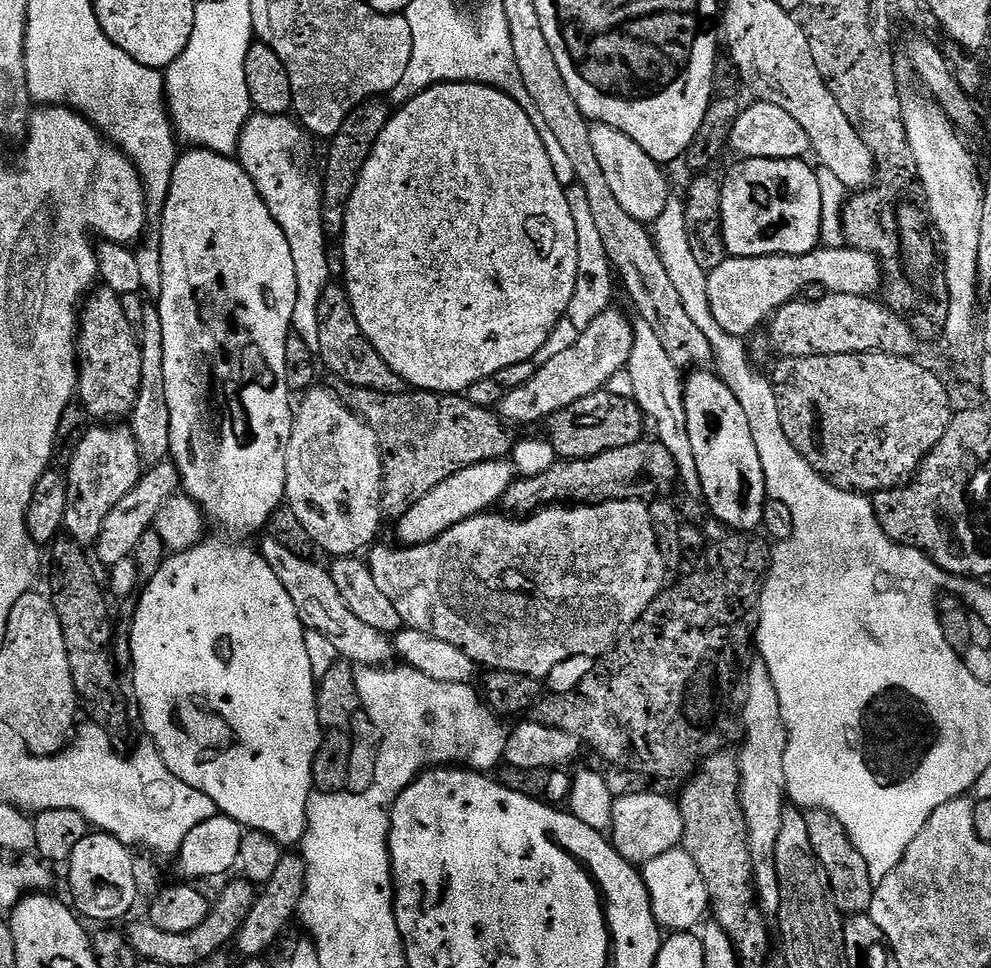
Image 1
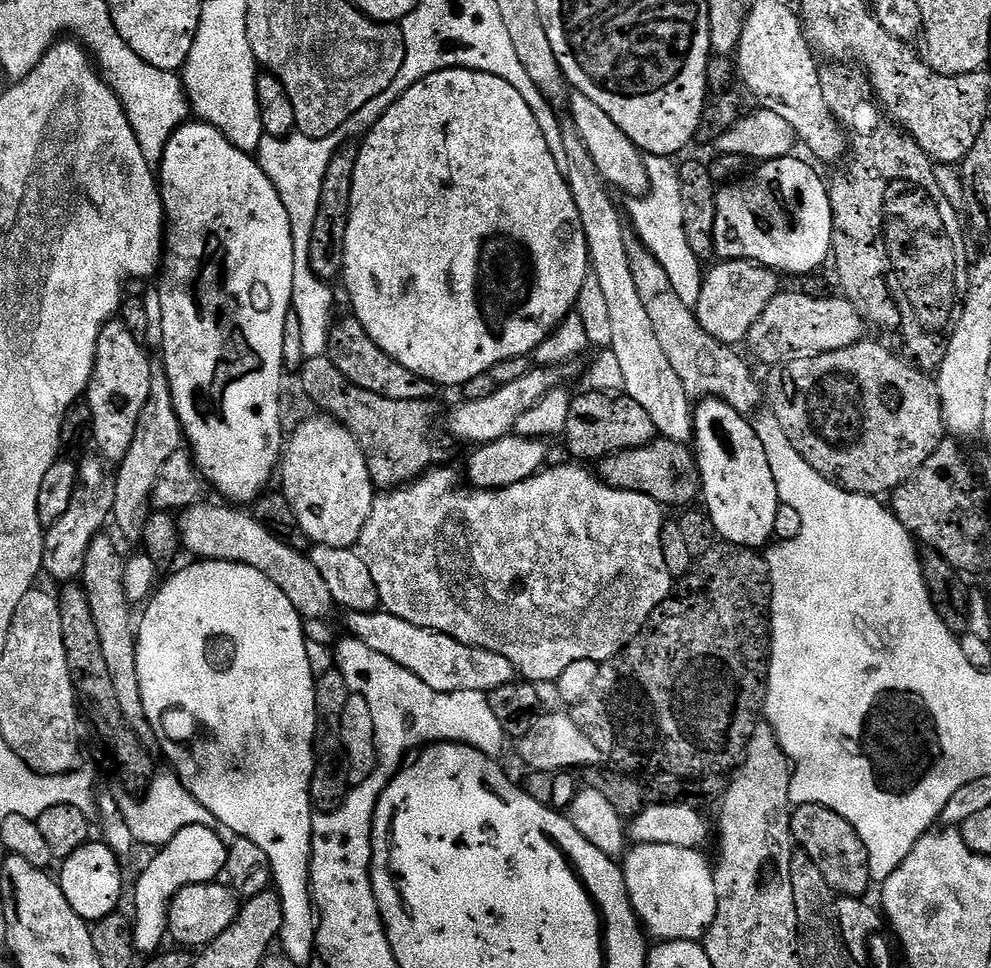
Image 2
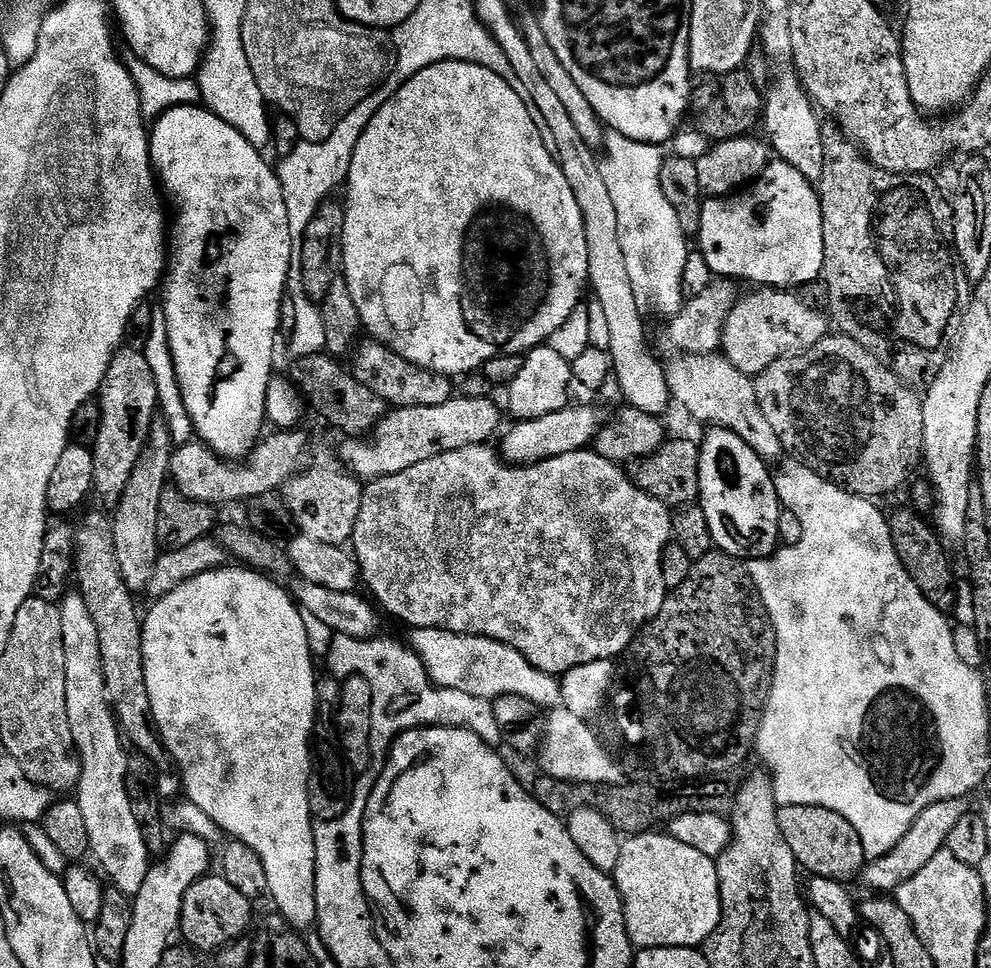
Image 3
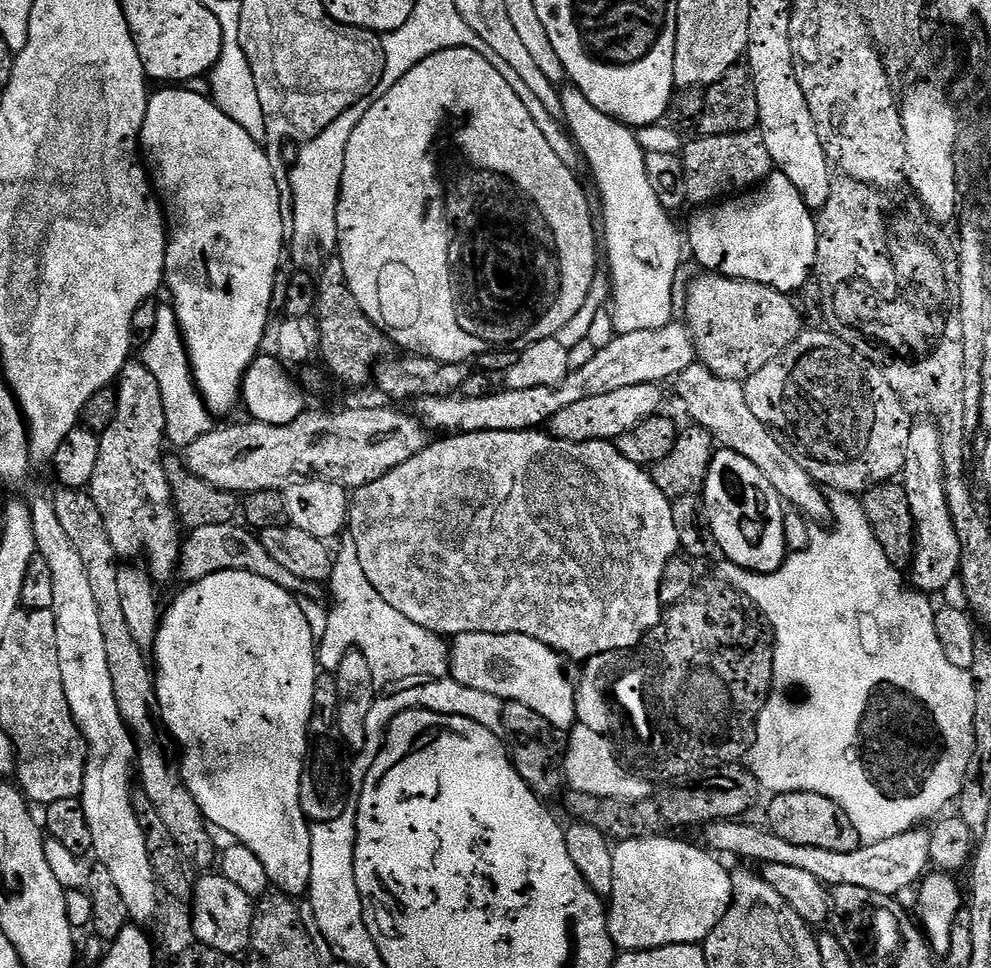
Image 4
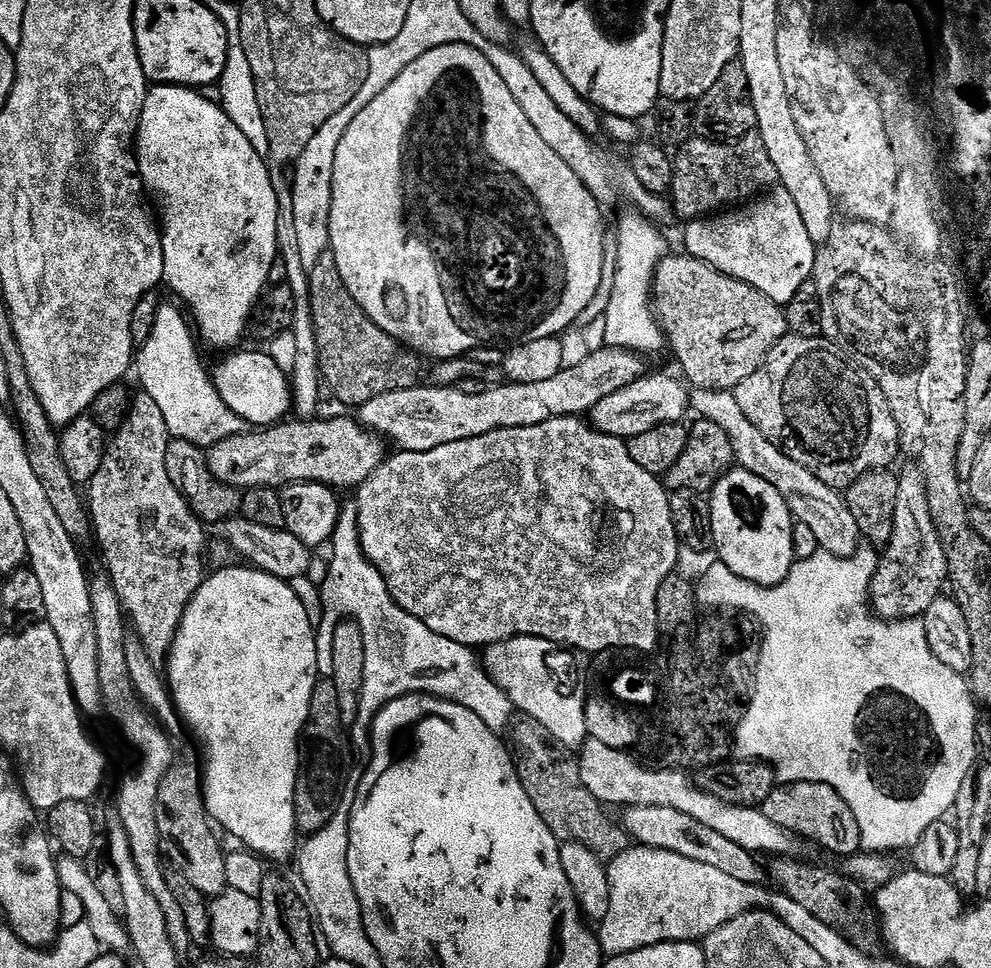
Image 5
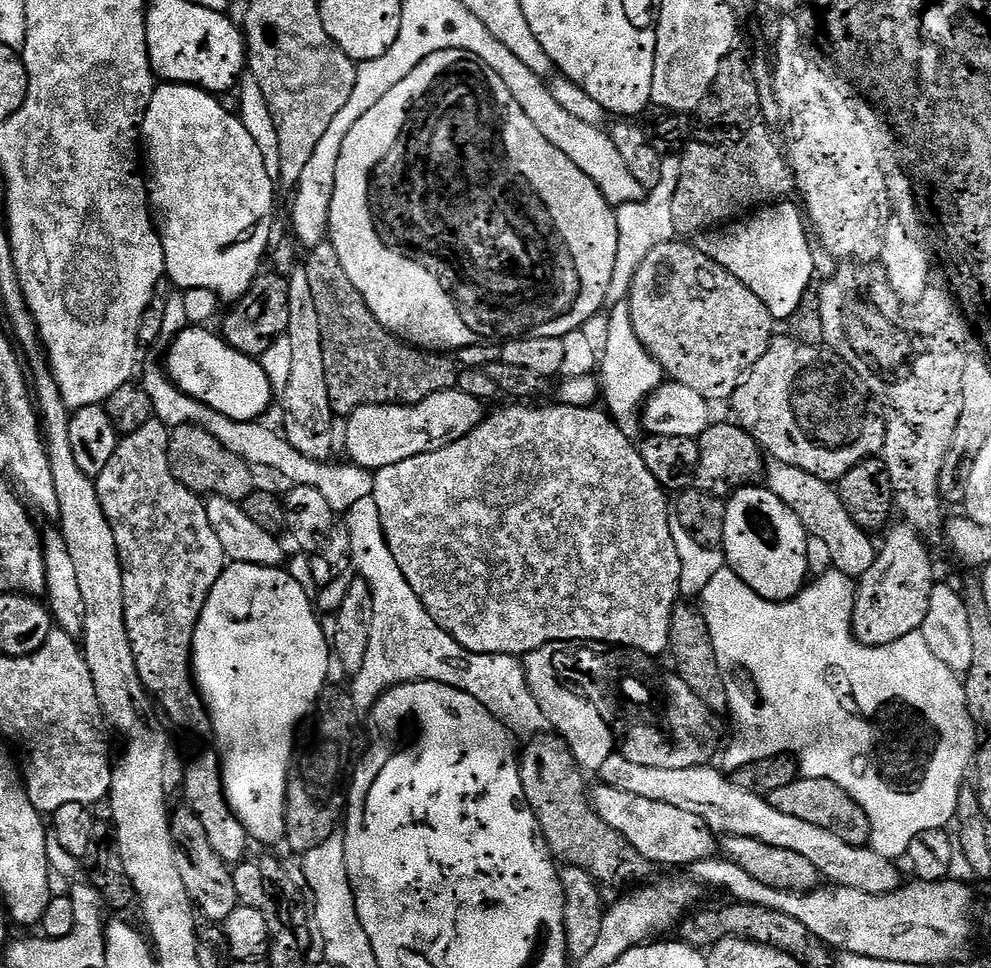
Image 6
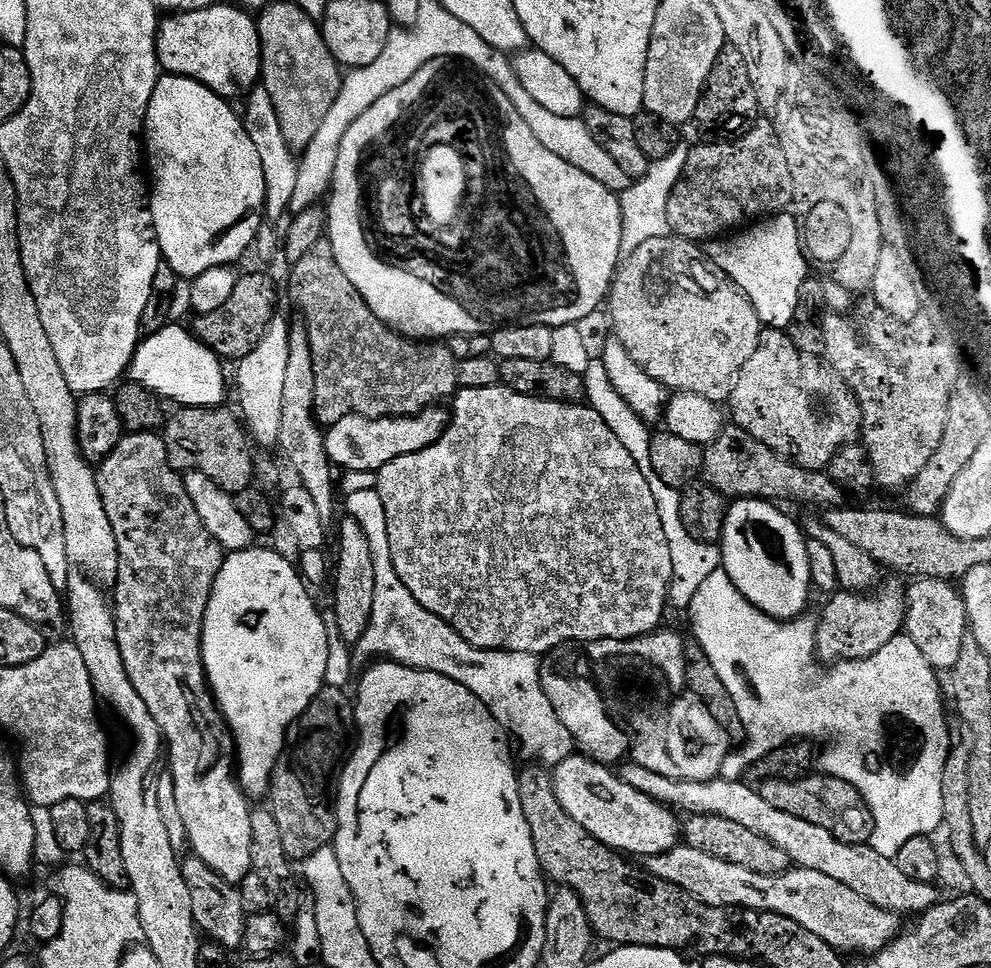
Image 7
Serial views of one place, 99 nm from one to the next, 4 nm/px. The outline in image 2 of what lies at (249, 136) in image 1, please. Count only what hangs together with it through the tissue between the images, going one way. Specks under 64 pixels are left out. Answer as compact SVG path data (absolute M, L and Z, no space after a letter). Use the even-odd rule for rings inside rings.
M289 134L283 137L265 135L260 141L258 159L260 168L270 178L274 190L282 198L282 206L286 206L286 214L290 218L291 238L294 240L294 281L292 290L292 314L300 321L302 332L302 350L305 357L323 356L328 351L329 334L332 317L330 310L334 302L331 285L317 278L309 265L310 235L314 228L314 214L318 212L322 182L326 178L326 166L341 148L339 135L328 136L325 140L312 140L308 136Z

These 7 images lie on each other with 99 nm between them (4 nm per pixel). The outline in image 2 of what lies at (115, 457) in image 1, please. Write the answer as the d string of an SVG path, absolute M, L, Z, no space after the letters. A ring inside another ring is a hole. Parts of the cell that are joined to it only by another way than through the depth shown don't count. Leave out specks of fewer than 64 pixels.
M99 458L79 461L80 480L74 490L74 498L70 498L70 506L58 522L47 525L44 534L44 567L43 575L60 582L72 582L84 569L84 558L90 542L95 536L105 531L104 523L109 523L115 498L115 482L113 473L106 467L105 461Z

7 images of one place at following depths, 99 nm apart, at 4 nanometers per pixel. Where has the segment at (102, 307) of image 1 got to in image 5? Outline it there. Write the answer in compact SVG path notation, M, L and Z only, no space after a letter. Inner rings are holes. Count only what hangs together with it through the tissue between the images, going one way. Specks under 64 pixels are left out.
M137 391L132 396L132 404L128 408L128 417L121 428L111 437L110 443L107 445L104 461L102 466L98 466L98 474L94 474L92 483L86 488L86 503L88 505L88 515L92 517L92 526L94 529L94 540L100 543L100 552L104 555L104 564L106 575L111 580L114 590L120 599L120 605L124 608L127 619L130 621L134 632L139 636L142 644L146 648L146 653L157 665L163 665L168 659L168 653L172 651L172 643L180 629L182 618L186 614L186 606L190 606L190 602L194 598L196 591L201 588L206 579L206 549L209 547L210 536L204 533L206 524L203 520L194 514L194 510L188 505L188 500L177 488L176 483L170 478L170 474L166 470L166 446L170 435L167 430L166 421L162 418L161 408L154 402L148 393Z

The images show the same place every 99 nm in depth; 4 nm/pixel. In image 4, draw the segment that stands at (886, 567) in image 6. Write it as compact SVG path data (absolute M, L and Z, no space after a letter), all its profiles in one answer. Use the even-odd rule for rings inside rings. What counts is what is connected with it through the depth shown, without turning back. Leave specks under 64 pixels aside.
M917 423L913 427L902 473L904 497L908 500L916 523L916 547L910 565L910 573L912 572L910 584L921 594L943 593L950 580L959 577L962 558L960 539L948 505L942 432L935 423L932 424Z

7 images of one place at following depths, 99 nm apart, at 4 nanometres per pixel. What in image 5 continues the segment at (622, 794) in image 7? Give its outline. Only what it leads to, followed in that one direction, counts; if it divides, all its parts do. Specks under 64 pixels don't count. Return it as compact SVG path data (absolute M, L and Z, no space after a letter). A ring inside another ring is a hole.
M670 806L625 807L623 812L622 827L637 845L670 850L670 854L682 854L682 858L694 858L694 862L702 862L731 874L738 882L759 885L765 883L765 865L763 868L753 853L730 842L730 838L718 834L718 830L710 830L710 826L698 822L698 818L690 818L690 814L682 814L682 810L674 810Z

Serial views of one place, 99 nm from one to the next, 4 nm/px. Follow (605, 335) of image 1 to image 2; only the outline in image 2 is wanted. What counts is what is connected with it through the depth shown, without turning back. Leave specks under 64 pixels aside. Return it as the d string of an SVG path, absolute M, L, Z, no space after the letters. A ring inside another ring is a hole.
M533 367L524 377L508 385L497 386L490 398L482 398L482 402L464 400L452 412L448 420L448 432L456 440L465 440L471 446L489 444L501 440L504 436L513 435L518 418L526 414L541 398L544 393L557 387L558 380L547 367Z

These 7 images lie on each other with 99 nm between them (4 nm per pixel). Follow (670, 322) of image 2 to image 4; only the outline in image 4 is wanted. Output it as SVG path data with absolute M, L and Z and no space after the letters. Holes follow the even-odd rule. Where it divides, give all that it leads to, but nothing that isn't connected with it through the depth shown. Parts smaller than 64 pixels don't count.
M697 362L682 370L682 374L675 377L675 384L685 410L692 415L691 423L711 432L713 441L720 448L729 448L742 454L742 458L750 458L750 462L754 462L754 466L758 466L758 470L766 474L770 486L774 486L785 505L803 512L812 522L832 516L829 497L822 491L821 485L810 474L806 474L806 470L802 470L802 466L798 466L798 462L790 458L790 454L786 454L776 438L776 433L758 422L758 418L754 418L750 406L746 406L746 394L741 381L718 378L718 374L710 371L705 364Z

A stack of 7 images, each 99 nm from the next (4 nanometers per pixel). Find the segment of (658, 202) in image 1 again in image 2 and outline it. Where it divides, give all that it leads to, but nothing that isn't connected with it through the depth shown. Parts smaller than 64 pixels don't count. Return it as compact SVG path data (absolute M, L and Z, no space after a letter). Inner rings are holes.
M573 91L571 95L567 97L568 108L572 111L572 124L580 135L579 143L590 154L605 185L625 192L628 198L645 195L648 190L648 175L640 149L630 142L630 138L626 138L626 134L622 134L622 130L618 130L618 126L614 126L614 122L610 122L604 110L594 106L594 102L590 102L590 98L577 91Z

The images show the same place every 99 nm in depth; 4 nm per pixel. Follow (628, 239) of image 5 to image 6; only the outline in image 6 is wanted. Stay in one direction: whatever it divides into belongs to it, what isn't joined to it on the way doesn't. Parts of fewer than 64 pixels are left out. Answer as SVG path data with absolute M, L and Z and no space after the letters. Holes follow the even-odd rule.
M627 301L609 309L608 321L609 339L606 341L606 350L601 355L600 372L598 380L600 383L600 394L604 400L605 411L616 421L616 425L628 440L637 441L643 435L643 421L640 411L643 403L647 400L654 389L660 387L665 381L664 371L655 357L649 355L641 344L641 340L634 332L633 323L630 320L630 310Z

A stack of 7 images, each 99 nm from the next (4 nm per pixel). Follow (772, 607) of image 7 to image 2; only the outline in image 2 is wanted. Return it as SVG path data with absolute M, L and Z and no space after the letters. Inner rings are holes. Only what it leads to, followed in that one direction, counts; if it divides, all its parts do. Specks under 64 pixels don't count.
M704 398L692 413L692 431L700 492L717 537L739 548L763 549L773 539L780 495L753 421L726 402Z

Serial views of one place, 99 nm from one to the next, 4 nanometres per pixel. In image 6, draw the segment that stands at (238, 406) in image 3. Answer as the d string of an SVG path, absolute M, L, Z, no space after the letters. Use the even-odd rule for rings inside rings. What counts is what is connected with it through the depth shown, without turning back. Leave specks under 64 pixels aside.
M164 82L153 91L150 106L144 115L142 156L146 161L151 207L157 217L164 216L159 234L164 247L167 279L172 279L180 290L205 288L221 301L239 300L260 275L260 263L263 260L265 263L266 253L273 243L272 219L276 216L278 197L274 177L266 174L262 150L258 150L254 138L250 138L250 130L246 130L239 115L222 110L219 99L213 93L194 88L191 84Z

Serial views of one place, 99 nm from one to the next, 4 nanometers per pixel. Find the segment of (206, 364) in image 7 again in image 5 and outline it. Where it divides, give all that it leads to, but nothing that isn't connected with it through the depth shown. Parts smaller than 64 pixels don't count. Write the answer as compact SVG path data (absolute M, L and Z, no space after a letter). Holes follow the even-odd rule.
M267 351L236 352L228 356L214 370L214 383L222 401L249 426L275 426L289 415L292 406L290 376L278 368L278 363Z

